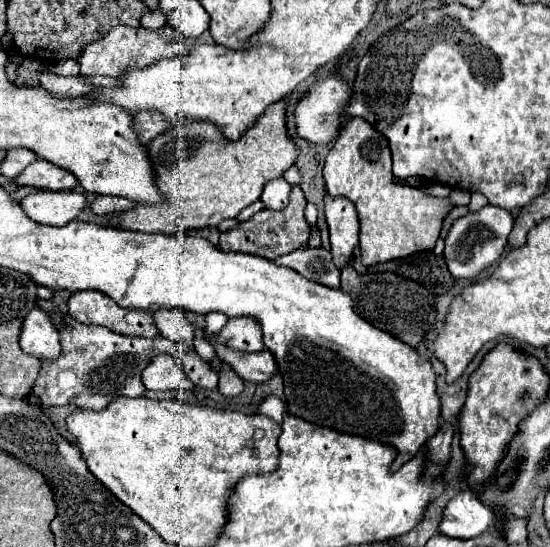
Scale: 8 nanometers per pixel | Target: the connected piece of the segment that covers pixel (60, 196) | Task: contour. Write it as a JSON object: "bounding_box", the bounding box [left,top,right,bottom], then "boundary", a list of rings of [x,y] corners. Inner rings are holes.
{"bounding_box":[21,191,87,227],"boundary":[[[41,191],[27,195],[21,207],[37,223],[63,227],[79,217],[87,207],[87,199],[77,191]]]}

